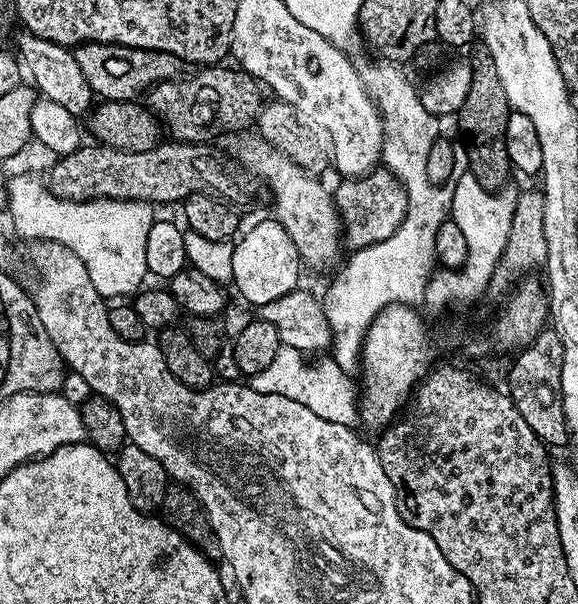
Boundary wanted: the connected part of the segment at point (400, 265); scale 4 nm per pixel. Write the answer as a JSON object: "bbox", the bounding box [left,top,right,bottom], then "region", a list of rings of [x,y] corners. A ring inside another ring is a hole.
{"bbox":[322,61,454,376],"region":[[[375,61],[369,64],[368,74],[367,70],[361,73],[360,79],[368,96],[376,94],[374,104],[377,108],[384,106],[380,113],[382,120],[388,118],[384,134],[392,134],[392,142],[388,142],[388,159],[383,161],[383,165],[403,183],[408,206],[398,231],[378,244],[353,251],[343,272],[322,294],[323,311],[331,326],[331,357],[344,372],[353,376],[361,371],[360,353],[364,347],[365,334],[378,312],[390,305],[414,308],[423,303],[426,286],[438,264],[435,247],[438,230],[449,219],[453,204],[454,184],[437,183],[429,179],[428,142],[436,143],[432,134],[441,137],[441,119],[438,117],[432,122],[437,115],[428,118],[430,112],[424,114],[426,107],[422,100],[416,102],[420,97],[419,89],[412,94],[418,88],[417,83],[414,81],[408,86],[412,78],[404,82],[404,77],[409,74],[407,69],[402,74],[396,74],[397,63]]]}

